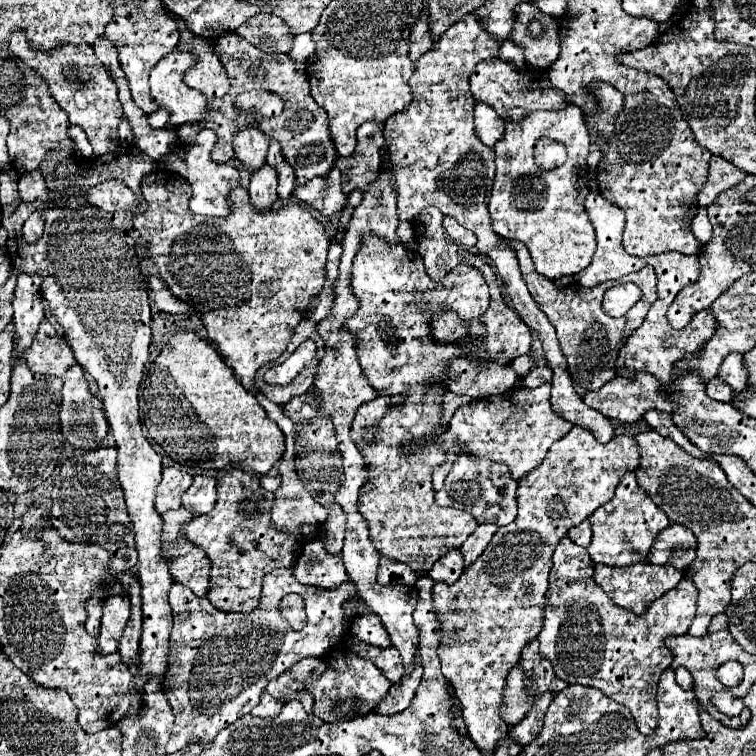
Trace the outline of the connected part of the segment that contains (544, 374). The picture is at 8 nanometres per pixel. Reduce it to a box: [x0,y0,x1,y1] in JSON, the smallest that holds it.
[523,366,553,388]

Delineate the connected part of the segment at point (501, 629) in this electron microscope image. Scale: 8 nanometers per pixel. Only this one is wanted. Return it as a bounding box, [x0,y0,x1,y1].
[433,426,641,754]

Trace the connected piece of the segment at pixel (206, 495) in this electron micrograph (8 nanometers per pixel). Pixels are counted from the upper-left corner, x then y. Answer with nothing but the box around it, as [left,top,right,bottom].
[183,476,217,516]

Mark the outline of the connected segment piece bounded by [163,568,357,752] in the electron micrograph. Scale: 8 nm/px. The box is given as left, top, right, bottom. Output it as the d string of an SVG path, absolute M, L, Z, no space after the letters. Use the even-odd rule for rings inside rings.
M289 568L273 570L263 580L263 594L259 608L251 614L251 622L243 622L243 614L233 614L227 618L225 612L217 610L207 598L193 596L193 592L183 584L173 584L169 590L169 604L173 608L175 626L171 632L171 650L169 650L169 670L163 678L163 692L173 708L175 726L173 734L167 742L167 752L179 752L189 742L211 742L217 732L233 724L237 718L249 714L261 700L261 692L265 686L279 678L283 672L291 670L299 660L309 656L323 656L331 644L343 634L345 630L345 614L339 608L347 598L357 598L353 582L345 582L339 588L325 590L315 586L303 586L299 584ZM289 592L297 592L305 603L305 611L309 619L307 625L299 632L285 630L279 613L279 603Z

